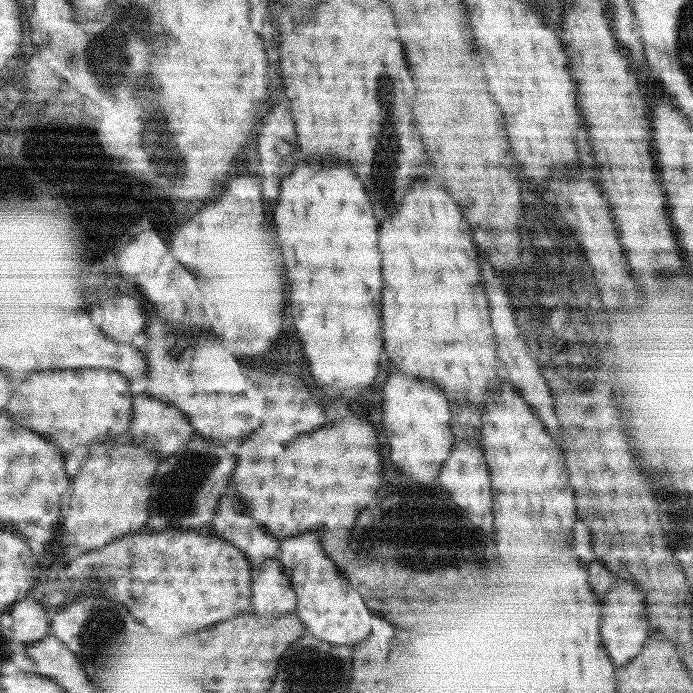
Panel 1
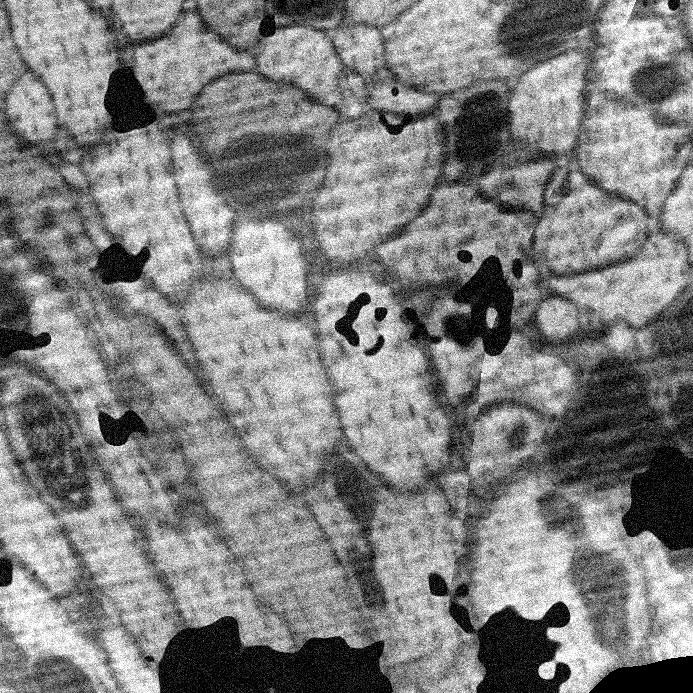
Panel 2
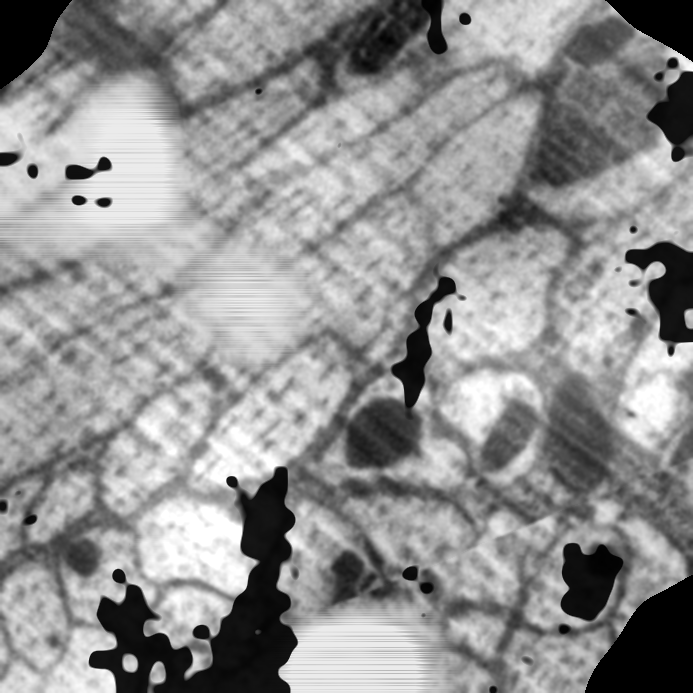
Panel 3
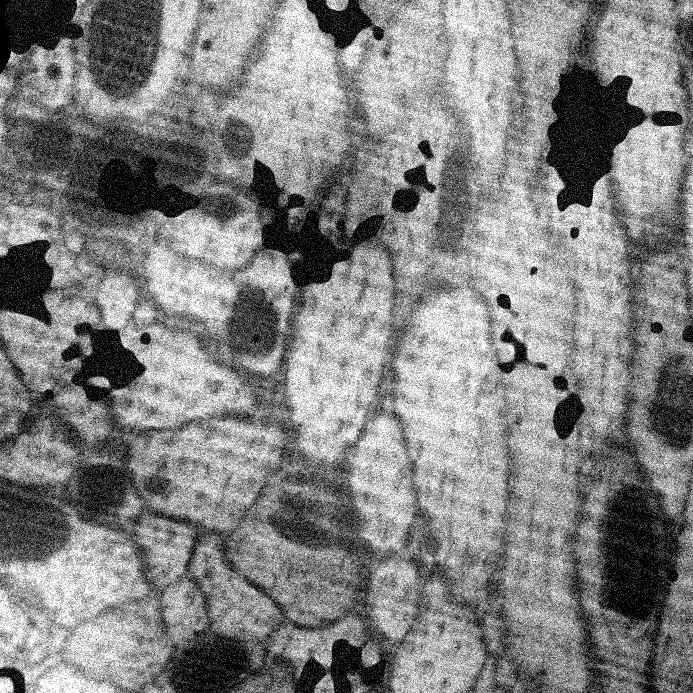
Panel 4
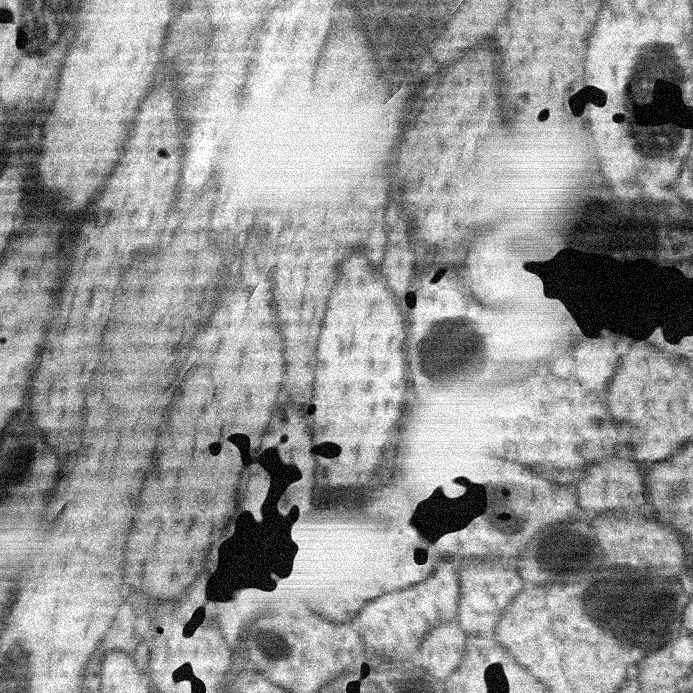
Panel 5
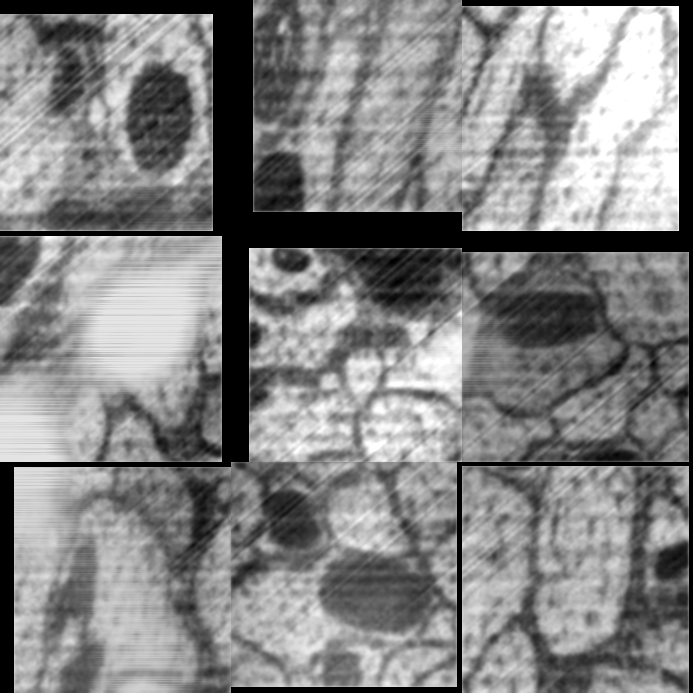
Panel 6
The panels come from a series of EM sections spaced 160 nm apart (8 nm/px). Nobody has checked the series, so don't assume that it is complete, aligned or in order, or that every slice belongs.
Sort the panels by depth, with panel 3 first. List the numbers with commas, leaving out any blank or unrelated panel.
3, 5, 4, 6, 2, 1

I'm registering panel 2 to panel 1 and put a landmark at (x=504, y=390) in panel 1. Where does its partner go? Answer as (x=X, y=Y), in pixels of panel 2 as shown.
(x=198, y=334)

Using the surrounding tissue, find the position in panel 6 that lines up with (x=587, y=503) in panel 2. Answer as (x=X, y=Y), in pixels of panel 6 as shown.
(x=74, y=170)

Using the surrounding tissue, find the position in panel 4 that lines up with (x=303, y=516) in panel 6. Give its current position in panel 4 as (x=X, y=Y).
(x=111, y=464)

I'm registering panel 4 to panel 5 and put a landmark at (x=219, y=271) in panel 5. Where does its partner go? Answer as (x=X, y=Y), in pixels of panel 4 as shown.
(x=483, y=296)

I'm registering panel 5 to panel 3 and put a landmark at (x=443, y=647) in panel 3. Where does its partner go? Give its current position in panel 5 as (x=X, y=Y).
(x=609, y=530)

